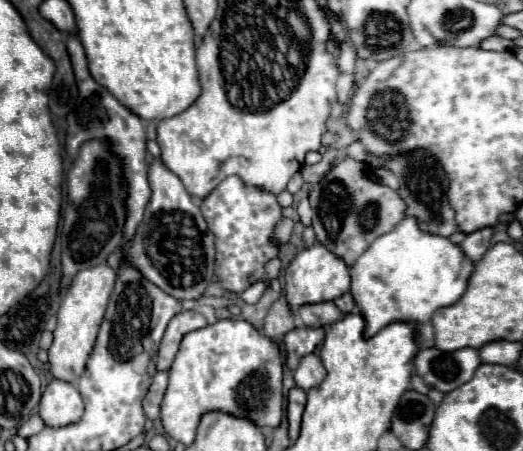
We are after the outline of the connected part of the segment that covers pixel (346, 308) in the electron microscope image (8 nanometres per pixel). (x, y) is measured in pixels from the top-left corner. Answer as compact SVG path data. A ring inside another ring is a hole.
M345 292L343 296L339 296L339 298L335 300L335 304L337 304L337 308L339 308L343 314L349 314L349 312L355 310L355 300L353 300L353 294L351 294L351 292Z

